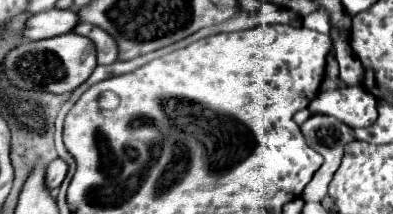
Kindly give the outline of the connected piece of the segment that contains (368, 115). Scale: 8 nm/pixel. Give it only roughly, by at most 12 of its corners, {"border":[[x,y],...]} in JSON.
{"border":[[363,86],[323,90],[309,112],[335,116],[351,128],[377,120]]}

